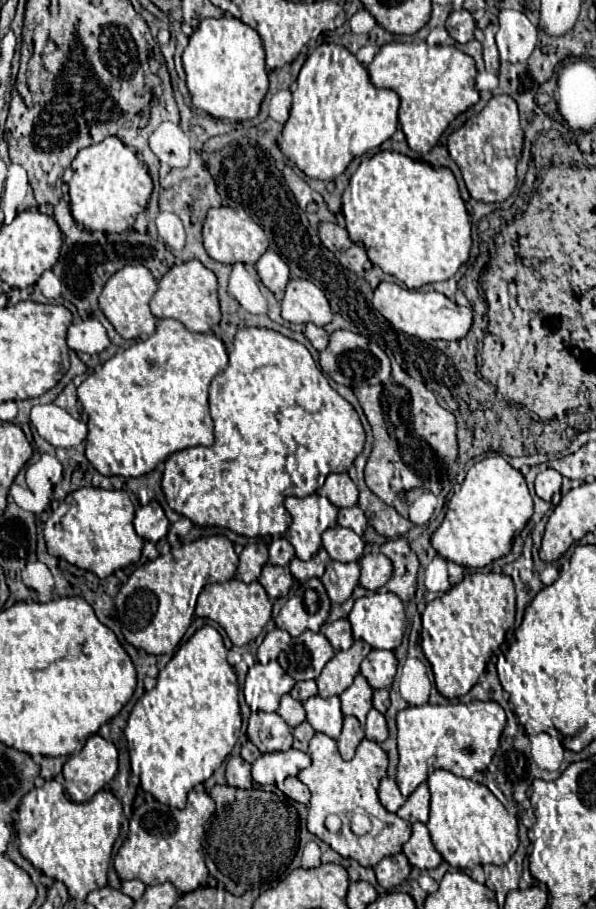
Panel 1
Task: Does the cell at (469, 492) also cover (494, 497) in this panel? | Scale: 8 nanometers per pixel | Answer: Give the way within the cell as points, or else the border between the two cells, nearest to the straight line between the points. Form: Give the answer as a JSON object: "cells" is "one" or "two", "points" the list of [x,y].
{"cells":"one","points":[[479,497]]}

